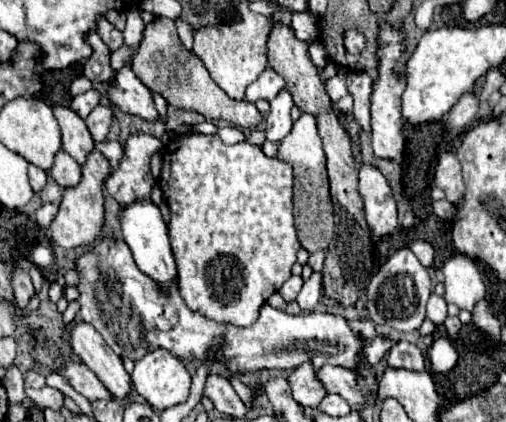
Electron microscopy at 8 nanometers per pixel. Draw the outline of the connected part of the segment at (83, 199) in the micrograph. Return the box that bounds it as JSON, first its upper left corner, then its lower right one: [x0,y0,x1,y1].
[49,150,109,248]

